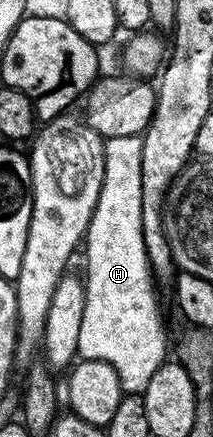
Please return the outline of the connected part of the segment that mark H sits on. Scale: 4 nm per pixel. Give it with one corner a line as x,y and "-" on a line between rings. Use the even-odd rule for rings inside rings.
141,136
112,137
105,141
103,188
84,244
90,310
92,314
100,312
100,327
93,322
87,325
87,335
94,337
96,342
85,343
82,354
85,359
99,358
112,365
126,394
142,394
152,374
167,359
166,336
154,292
156,286
143,242
141,153
-
112,299
116,302
116,314
108,316
-
106,338
113,338
110,344

